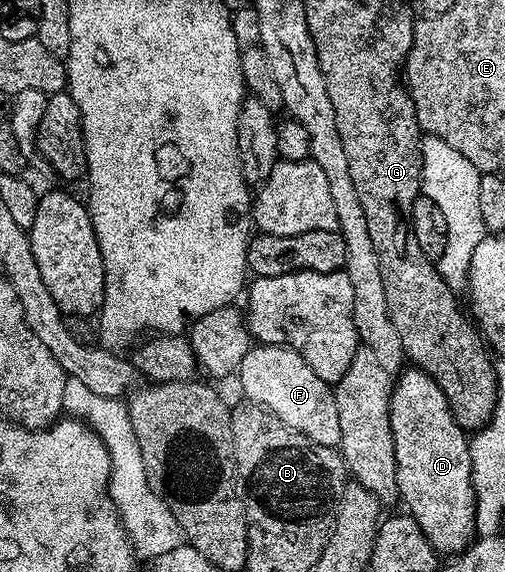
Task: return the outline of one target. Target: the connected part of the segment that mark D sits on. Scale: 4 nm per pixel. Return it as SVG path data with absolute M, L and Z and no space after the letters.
M416 367L402 368L401 372L396 374L393 383L393 394L391 395L391 407L389 408L389 418L391 419L391 435L395 439L395 467L397 468L397 492L400 500L405 500L408 516L415 519L415 523L419 523L419 527L423 527L423 535L427 535L427 539L431 543L431 547L438 555L456 555L464 553L472 546L475 538L478 536L477 520L475 519L475 511L477 510L477 496L473 490L473 476L471 475L471 455L469 454L470 438L467 436L466 430L459 427L459 423L455 419L455 415L451 411L451 407L447 403L447 395L443 395L443 391L439 391L439 383L435 383L435 379L431 379L431 375L427 375L422 369Z

